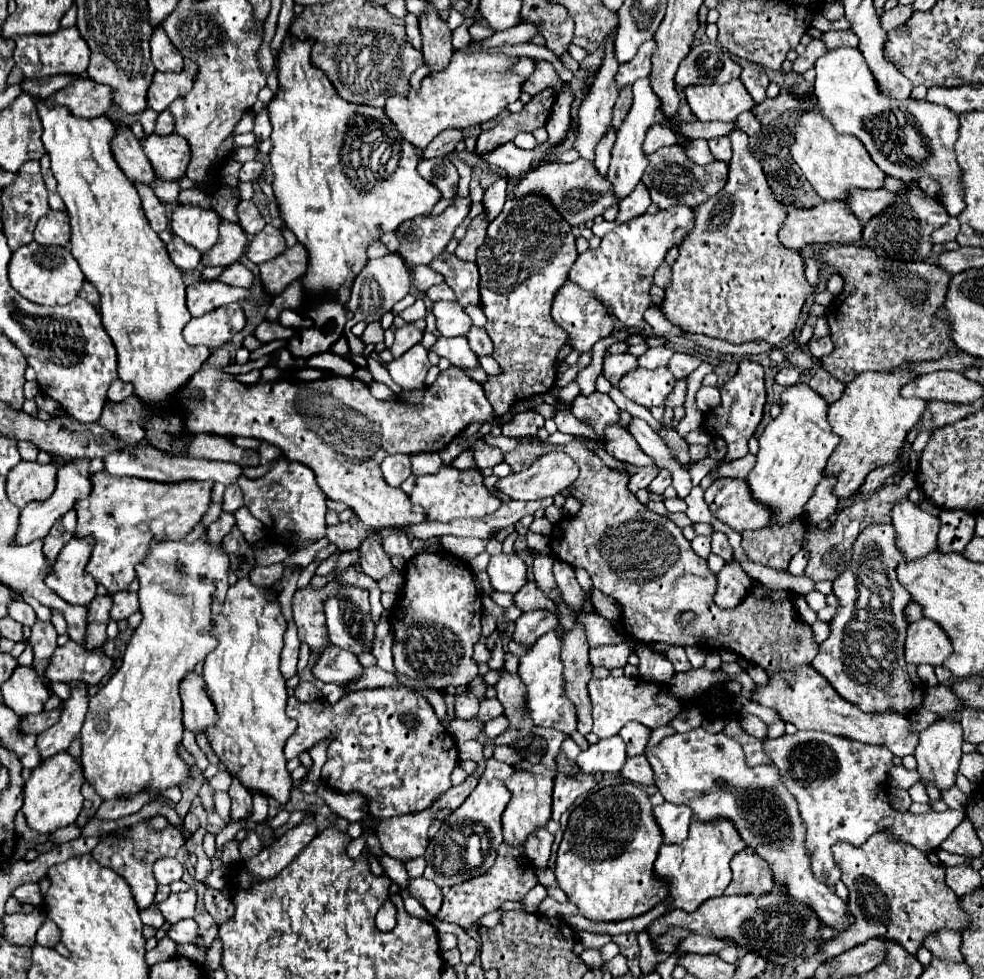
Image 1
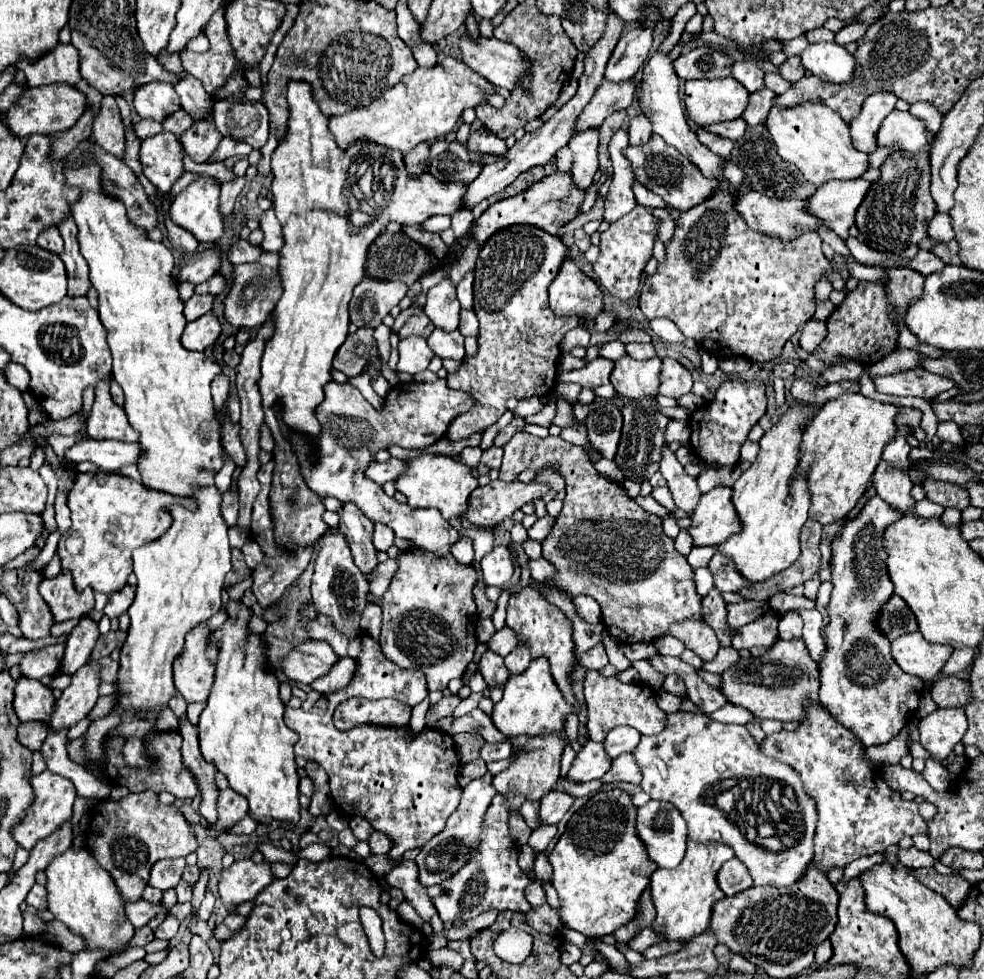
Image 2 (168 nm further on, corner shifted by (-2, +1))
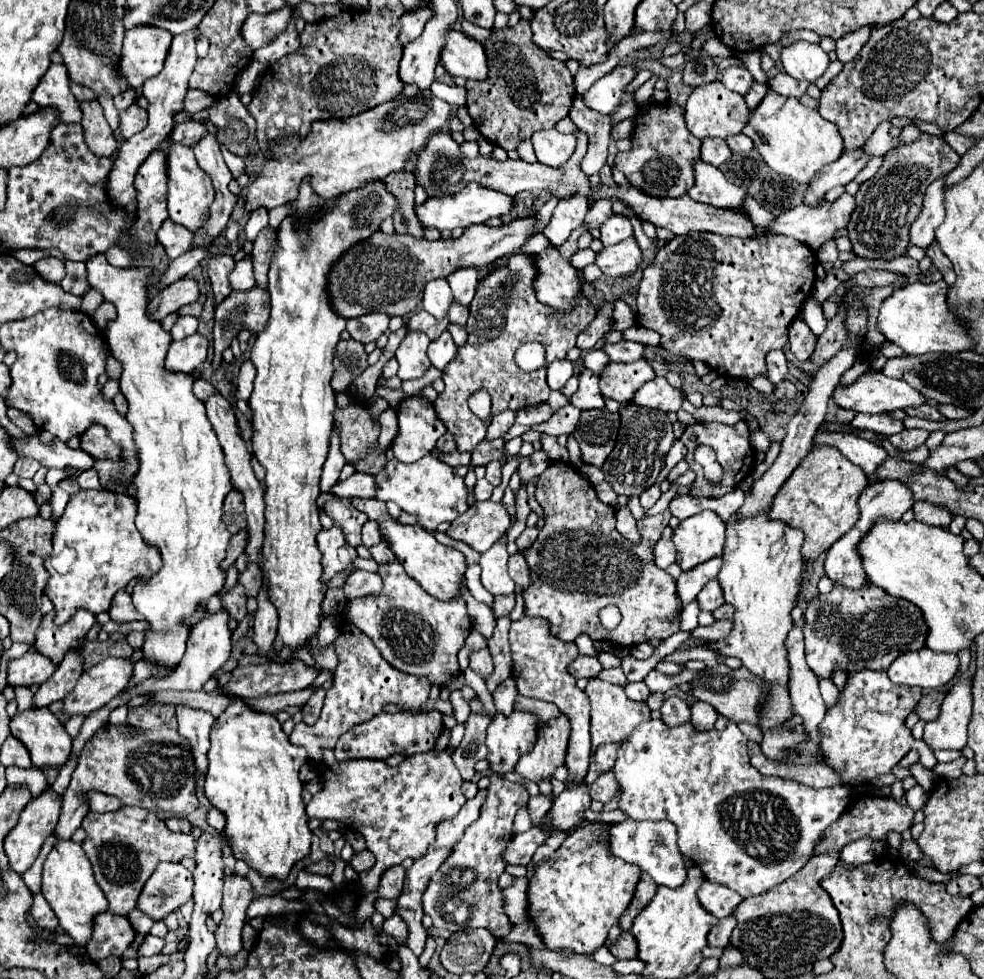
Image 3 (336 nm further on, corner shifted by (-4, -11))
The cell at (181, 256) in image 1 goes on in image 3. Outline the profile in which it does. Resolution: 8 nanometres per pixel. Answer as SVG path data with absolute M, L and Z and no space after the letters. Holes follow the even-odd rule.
M169 218L163 222L163 226L157 232L157 240L165 246L165 252L171 260L189 252L193 246L193 238L195 238L193 232L185 230L185 226L181 226L181 224L171 222Z

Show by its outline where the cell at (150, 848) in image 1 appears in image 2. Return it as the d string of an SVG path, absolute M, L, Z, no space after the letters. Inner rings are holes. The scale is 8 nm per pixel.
M127 794L121 800L101 800L91 808L91 822L85 832L85 848L93 852L103 870L111 874L123 900L135 902L147 886L149 868L161 858L179 858L199 848L195 830L181 812L159 802L157 794Z

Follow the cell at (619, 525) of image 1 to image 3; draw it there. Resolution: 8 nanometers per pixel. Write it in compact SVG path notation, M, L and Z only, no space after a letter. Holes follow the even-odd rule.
M549 462L547 470L537 478L537 502L545 510L545 526L541 528L537 540L529 550L525 550L525 560L531 568L531 586L523 590L525 598L525 614L527 616L541 616L551 622L551 634L561 640L575 640L579 634L589 634L593 640L603 640L613 646L631 648L641 642L649 642L653 638L665 640L673 632L679 632L679 614L681 602L677 598L677 584L675 578L669 576L667 570L661 570L655 564L653 548L661 538L663 528L671 520L671 512L665 510L655 516L647 516L639 520L641 540L639 544L629 542L625 536L617 532L617 518L615 508L601 502L593 490L593 486L575 470L569 462ZM615 604L623 616L621 624L615 630L605 630L599 622L599 610Z

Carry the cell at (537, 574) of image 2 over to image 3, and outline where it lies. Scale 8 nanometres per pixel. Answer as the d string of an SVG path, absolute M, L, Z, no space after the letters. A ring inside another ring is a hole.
M515 554L509 558L509 574L513 578L513 582L519 586L519 588L527 588L529 582L531 582L531 574L529 574L529 566L525 562L525 556L523 554Z

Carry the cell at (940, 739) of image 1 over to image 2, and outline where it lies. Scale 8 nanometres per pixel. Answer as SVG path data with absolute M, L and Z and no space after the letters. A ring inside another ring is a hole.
M939 708L919 720L921 744L931 752L931 758L945 762L953 746L967 732L967 716L963 708Z

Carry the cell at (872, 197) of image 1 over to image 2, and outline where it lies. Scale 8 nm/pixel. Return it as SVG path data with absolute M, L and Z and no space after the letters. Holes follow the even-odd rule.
M863 178L825 182L807 198L805 212L819 218L823 226L835 230L845 240L849 236L847 230L855 224L855 210L863 202L869 186L871 182Z

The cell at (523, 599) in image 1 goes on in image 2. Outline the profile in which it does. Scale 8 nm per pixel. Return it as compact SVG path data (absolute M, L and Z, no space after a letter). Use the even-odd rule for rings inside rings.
M527 586L523 588L519 594L513 594L509 598L509 608L507 608L507 620L505 624L517 634L517 642L519 646L527 646L531 652L531 658L541 658L545 656L549 660L551 666L551 676L559 688L559 692L563 694L563 698L573 706L573 710L579 716L579 744L587 742L587 710L583 708L583 704L577 702L575 694L573 694L573 686L571 686L571 670L575 666L575 642L573 642L573 624L571 620L549 600L545 600L535 588Z

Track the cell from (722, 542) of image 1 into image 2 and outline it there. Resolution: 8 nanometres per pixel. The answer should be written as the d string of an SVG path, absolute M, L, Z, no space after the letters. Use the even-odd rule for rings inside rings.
M715 554L715 558L711 558L709 566L707 566L713 574L713 582L719 592L737 592L741 588L751 586L751 582L743 582L739 578L739 574L735 574L735 566L731 566L731 562L727 562L727 558L723 558L723 554Z

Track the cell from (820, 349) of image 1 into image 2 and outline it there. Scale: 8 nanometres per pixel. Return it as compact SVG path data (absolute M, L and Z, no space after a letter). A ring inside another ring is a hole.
M811 318L811 320L805 324L803 332L801 332L799 346L801 346L805 352L813 352L813 350L819 346L819 342L823 342L825 336L827 336L827 326L825 326L825 322Z

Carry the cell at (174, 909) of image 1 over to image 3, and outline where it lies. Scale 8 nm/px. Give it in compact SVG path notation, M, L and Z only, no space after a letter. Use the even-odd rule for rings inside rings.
M111 912L97 914L93 926L93 938L87 944L89 956L99 962L103 958L115 956L123 958L123 952L135 940L135 930L125 916L117 916Z

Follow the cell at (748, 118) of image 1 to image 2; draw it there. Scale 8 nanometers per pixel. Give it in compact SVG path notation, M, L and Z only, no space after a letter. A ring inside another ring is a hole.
M763 86L759 88L757 92L749 94L749 106L747 110L743 112L743 120L749 124L749 126L757 126L757 124L763 124L763 118L767 118L767 110L771 108L771 102L773 102L775 94Z

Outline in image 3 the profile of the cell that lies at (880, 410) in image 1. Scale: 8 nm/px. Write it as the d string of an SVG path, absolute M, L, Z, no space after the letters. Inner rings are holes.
M835 446L811 448L801 460L801 466L797 466L797 470L791 474L789 482L781 486L777 498L773 498L769 516L805 532L801 554L809 562L855 526L859 518L857 500L865 486L869 486L869 482L861 466L853 466Z

